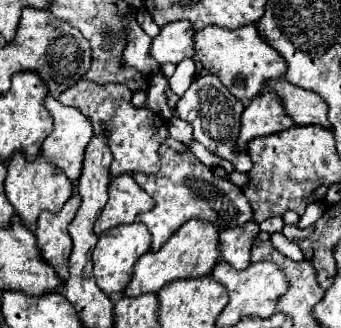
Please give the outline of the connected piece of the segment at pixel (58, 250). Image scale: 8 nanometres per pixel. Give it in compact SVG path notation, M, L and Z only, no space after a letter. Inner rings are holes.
M72 196L58 214L42 212L36 222L36 246L46 264L50 264L56 274L68 280L68 256L72 250L72 240L68 236L68 224L74 220L80 198Z

